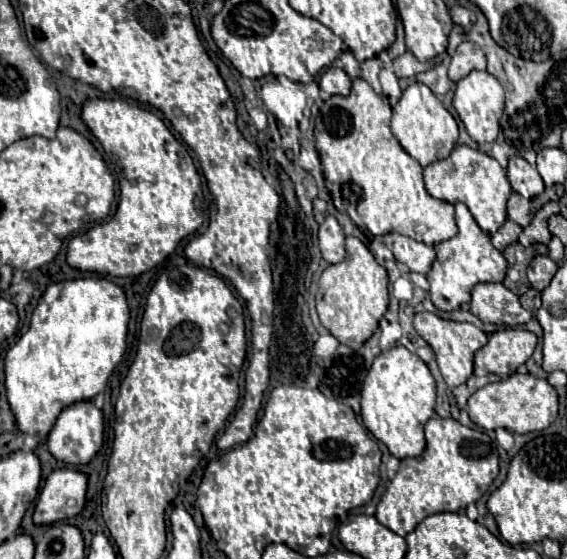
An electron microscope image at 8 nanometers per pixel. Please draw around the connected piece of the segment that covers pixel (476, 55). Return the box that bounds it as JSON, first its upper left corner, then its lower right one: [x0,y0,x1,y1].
[449,42,487,82]

